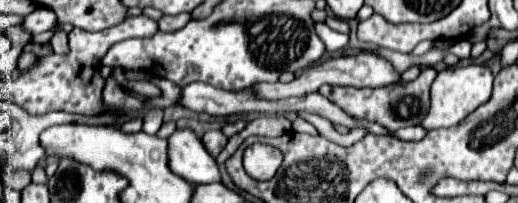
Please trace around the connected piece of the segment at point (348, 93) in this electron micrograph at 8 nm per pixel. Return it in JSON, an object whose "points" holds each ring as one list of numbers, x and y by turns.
{"points":[[424,67,420,77,410,83,396,83,388,87,376,87,376,89,356,89,356,87,332,87,324,85,318,89,320,95,330,99,334,105,338,105,342,111,346,111,354,119,366,119,374,121,390,131,408,127,408,125,418,125,430,105,430,85,436,79,436,69,434,67]]}

